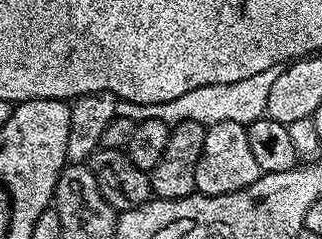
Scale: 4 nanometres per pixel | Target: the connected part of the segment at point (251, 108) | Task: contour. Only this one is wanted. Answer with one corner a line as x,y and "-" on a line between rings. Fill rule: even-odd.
272,66
267,72
259,72
259,76
247,76
247,80
235,80
235,84
207,84
199,88
191,88
191,92
183,92
176,100
167,100
163,104
135,104
134,102
118,101
117,117
130,118
142,122
148,118
163,120
176,124
183,120
195,120
205,127
220,122
234,122
250,126
255,120
266,117
267,96
271,96
271,87
275,80
283,76
285,66

